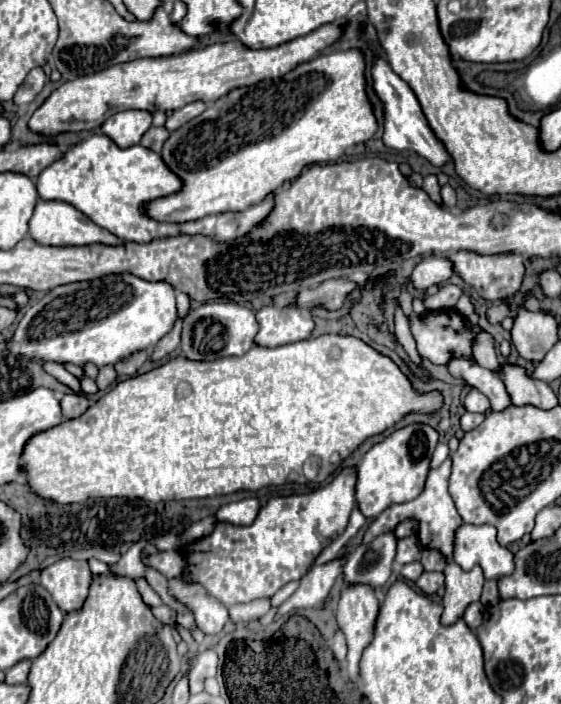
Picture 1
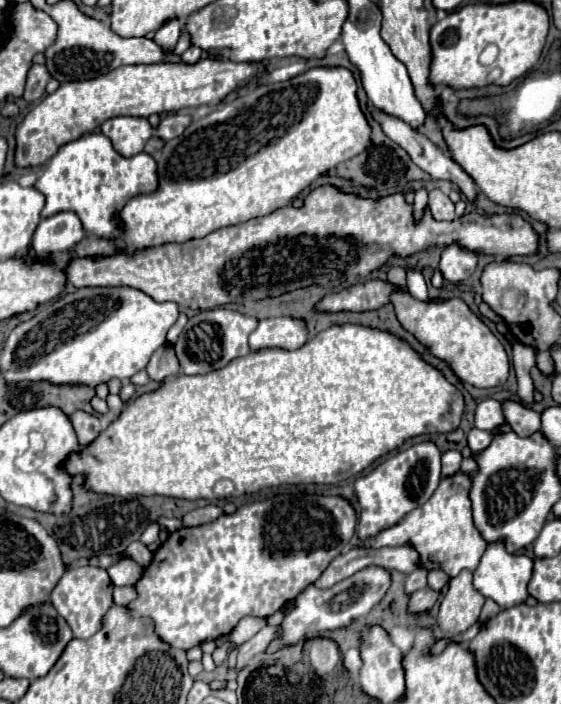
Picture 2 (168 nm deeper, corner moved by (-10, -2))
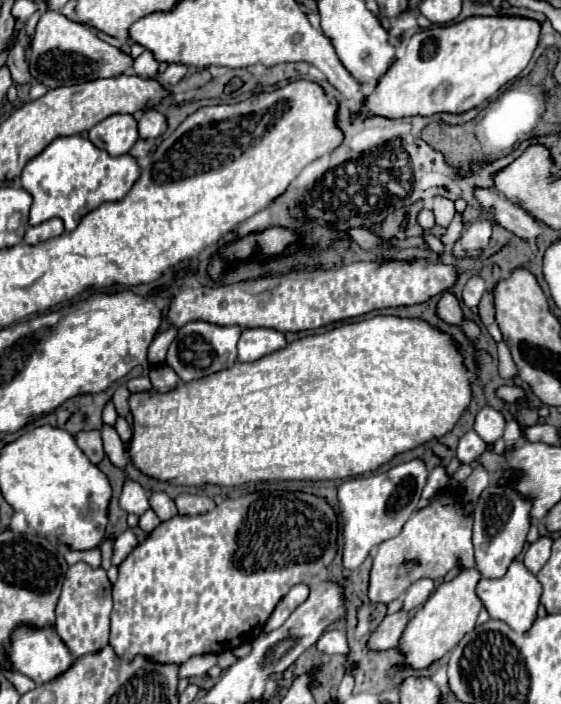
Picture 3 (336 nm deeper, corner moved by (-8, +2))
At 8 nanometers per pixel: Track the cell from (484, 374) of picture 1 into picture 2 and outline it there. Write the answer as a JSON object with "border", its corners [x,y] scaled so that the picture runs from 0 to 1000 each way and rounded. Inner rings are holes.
{"border":[[[902,567],[895,570],[895,587],[902,601],[923,615],[923,618],[948,618],[955,612],[963,612],[963,589],[945,581],[941,575],[934,575],[930,570],[916,570],[916,567]]]}

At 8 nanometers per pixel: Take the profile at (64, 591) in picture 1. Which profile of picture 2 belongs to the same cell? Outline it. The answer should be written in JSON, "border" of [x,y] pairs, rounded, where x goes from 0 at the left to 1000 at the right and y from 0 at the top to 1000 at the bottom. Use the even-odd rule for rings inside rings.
{"border":[[[160,803],[139,805],[128,811],[118,811],[107,820],[107,825],[100,828],[100,834],[89,842],[89,854],[100,862],[100,868],[118,879],[132,905],[153,908],[178,893],[178,879],[182,879],[185,868],[193,868],[193,862],[200,859],[200,834],[203,831],[193,820],[189,808],[160,805]]]}

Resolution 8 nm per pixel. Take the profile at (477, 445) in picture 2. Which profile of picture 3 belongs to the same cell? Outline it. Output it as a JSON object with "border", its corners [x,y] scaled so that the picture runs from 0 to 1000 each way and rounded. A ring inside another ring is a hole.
{"border":[[[834,612],[820,629],[816,629],[816,641],[813,641],[813,649],[820,658],[845,658],[859,643],[866,641],[866,629],[859,624],[852,624],[852,618],[845,612]]]}

